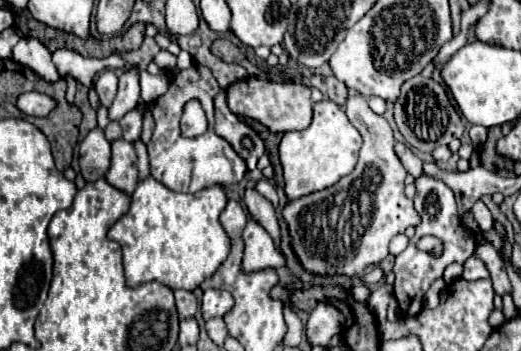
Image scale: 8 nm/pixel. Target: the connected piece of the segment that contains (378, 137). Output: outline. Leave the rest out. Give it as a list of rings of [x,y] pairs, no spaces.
[[[359,94],[349,96],[345,114],[363,136],[355,170],[337,184],[283,206],[293,254],[297,262],[315,276],[345,274],[353,278],[367,266],[377,266],[389,254],[387,246],[395,234],[419,224],[413,200],[405,196],[407,170],[395,154],[395,138],[387,120],[375,114]]]

